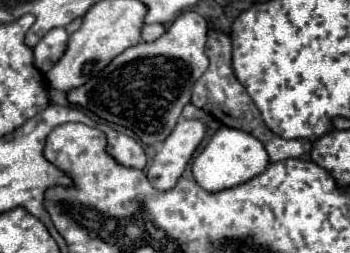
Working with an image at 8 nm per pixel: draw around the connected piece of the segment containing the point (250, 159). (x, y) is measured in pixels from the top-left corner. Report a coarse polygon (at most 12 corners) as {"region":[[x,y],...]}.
{"region":[[220,127],[192,175],[218,193],[264,173],[268,153],[254,135]]}

